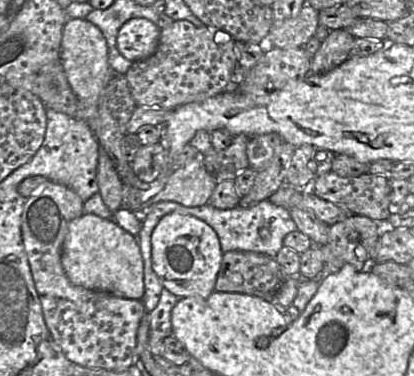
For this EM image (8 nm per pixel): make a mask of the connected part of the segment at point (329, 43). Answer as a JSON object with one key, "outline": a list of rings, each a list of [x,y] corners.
{"outline":[[[346,29],[329,31],[329,34],[321,42],[319,49],[312,57],[310,73],[326,73],[341,65],[350,57],[354,40],[355,37]]]}

